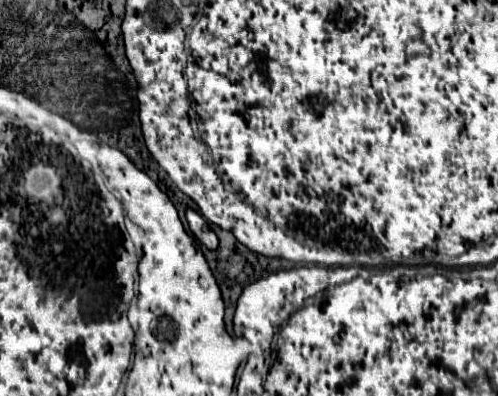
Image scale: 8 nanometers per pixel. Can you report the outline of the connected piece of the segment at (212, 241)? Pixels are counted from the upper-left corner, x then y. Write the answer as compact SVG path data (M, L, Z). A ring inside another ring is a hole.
M193 208L187 210L187 222L189 222L191 232L195 234L195 238L197 238L201 244L205 244L205 246L211 248L211 250L217 248L217 244L219 244L217 234L213 232L213 228L205 222L205 218L203 218L197 210L193 210Z

